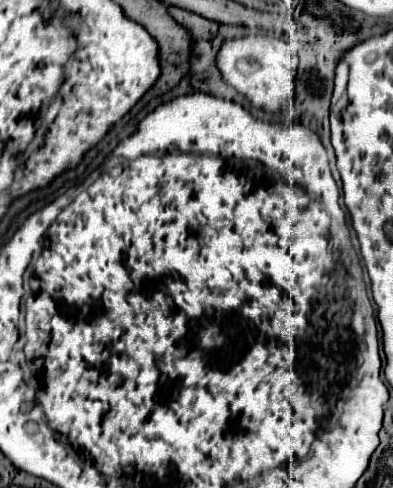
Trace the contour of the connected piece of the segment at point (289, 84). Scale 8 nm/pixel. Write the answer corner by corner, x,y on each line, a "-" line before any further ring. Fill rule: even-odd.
266,34
226,38
218,50
216,66
222,72
226,84
234,86
240,94
244,94
252,102
252,106
258,106
266,112
280,112
280,108
290,108
294,104
298,56
296,50
282,38
272,38

